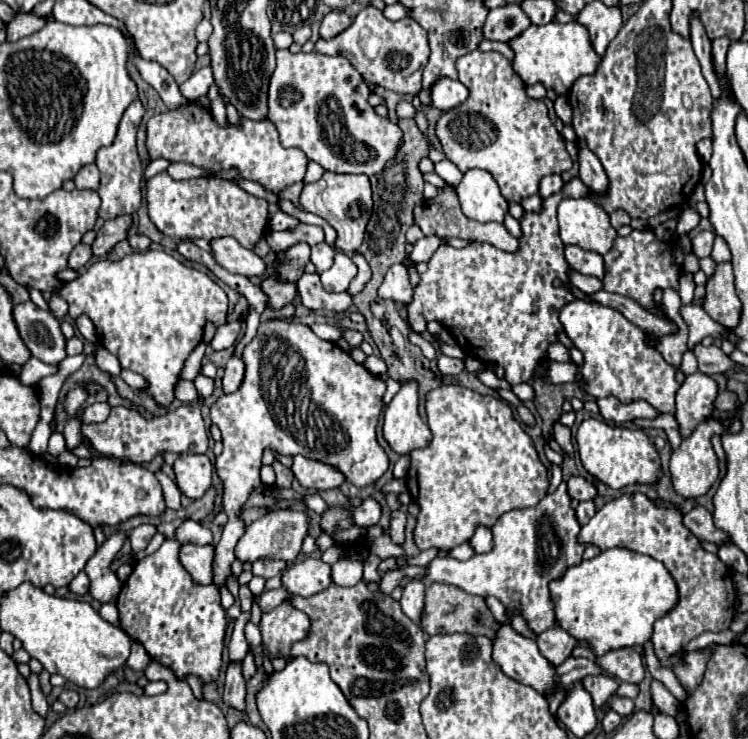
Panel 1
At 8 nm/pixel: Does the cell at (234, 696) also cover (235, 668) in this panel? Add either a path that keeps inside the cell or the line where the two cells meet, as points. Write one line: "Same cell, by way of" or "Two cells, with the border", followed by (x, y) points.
Same cell, by way of (235, 689)

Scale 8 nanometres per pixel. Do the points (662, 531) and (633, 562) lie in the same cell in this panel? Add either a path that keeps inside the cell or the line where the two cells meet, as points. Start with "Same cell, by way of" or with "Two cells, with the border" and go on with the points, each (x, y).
Two cells, with the border (601, 552), (619, 547), (628, 549), (628, 551), (634, 551), (634, 553), (643, 553), (661, 561), (674, 578), (678, 588), (678, 595)

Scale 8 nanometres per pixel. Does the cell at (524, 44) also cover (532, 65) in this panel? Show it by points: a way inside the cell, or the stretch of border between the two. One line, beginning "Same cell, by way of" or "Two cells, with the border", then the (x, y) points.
Same cell, by way of (526, 57)

